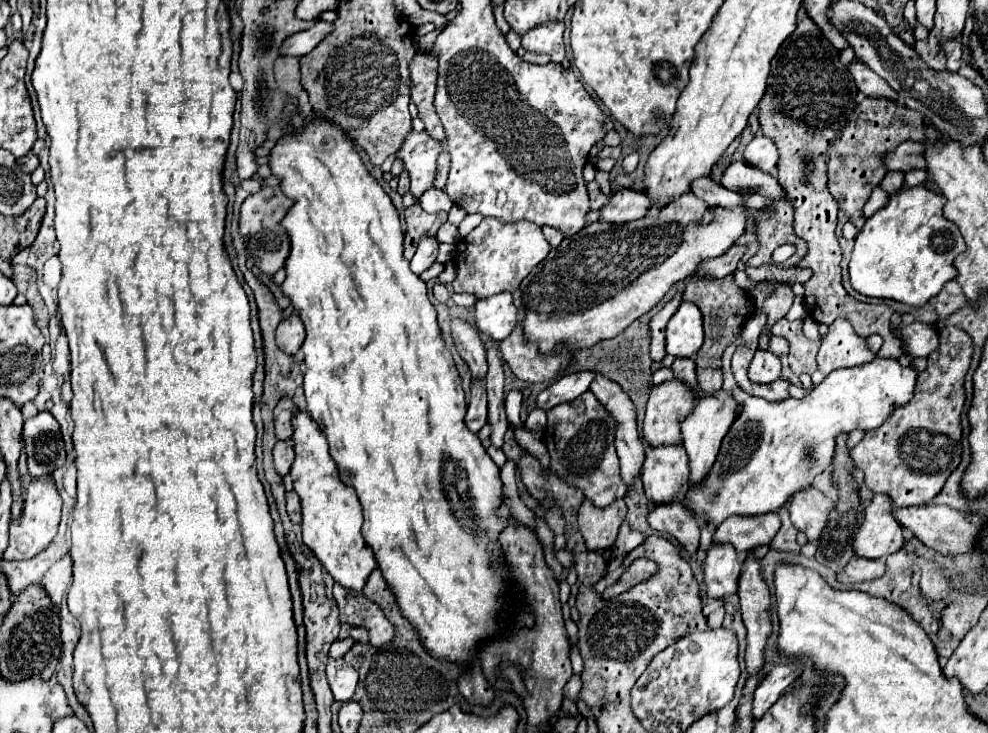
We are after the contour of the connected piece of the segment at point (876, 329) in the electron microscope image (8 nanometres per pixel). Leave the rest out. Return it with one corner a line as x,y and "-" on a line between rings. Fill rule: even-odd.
800,9
798,13
798,23
796,23
796,31
780,45
776,57
772,59
772,75
768,79
768,89
758,105
758,119
760,119
760,127
762,133
766,137
770,137
780,153
780,161
778,161
778,181
784,187
786,195
792,199
792,207
796,211
794,215
794,233
798,237
802,237
808,245
808,253
804,259
800,259
800,263
796,263
796,267
804,269
812,269
812,277
804,283
804,307
806,313
816,321
816,323
824,323
824,325
832,325
838,317
848,319
852,323
852,327
856,329
858,335
866,337
866,335
882,335
884,343
877,356
881,358
899,359
902,355
900,340
890,331
890,315
892,311
886,305
878,305
878,303
860,303
854,297
850,297
846,293
846,289
842,287
842,269
840,269
840,245
838,239
834,235
836,229
836,201
830,197
830,191
826,187
826,149
832,143
836,131
840,131
846,125
846,119
850,115
850,111
856,109
856,85
854,79
850,75
850,71
840,63
838,51
830,45
830,41
820,33
818,25
806,15
804,9
-
806,157
812,157
812,175
808,177
804,171
804,163

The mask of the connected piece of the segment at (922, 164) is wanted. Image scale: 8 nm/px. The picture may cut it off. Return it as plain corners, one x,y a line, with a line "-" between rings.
906,141
898,145
896,151
886,155
886,167
892,171
910,171
910,169
924,169
926,171
926,161
924,161
924,145

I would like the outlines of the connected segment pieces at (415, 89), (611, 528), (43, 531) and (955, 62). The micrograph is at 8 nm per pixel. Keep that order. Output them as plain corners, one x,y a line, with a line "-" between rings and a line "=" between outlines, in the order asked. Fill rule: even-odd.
418,53
410,65
410,95
418,107
418,117
424,121
426,131
434,139
444,137
444,127
434,111
434,93
436,93
436,73
438,63
430,53
=
588,499
578,509
578,529
588,549
610,549
616,541
618,527
626,517
624,499
616,499
612,505
598,509
=
34,479
28,489
26,489
26,499
24,499
24,513
18,523
10,523
10,543
4,553
4,559
30,559
36,553
40,553
48,543
54,539
58,533
58,523
60,523
60,509
62,509
62,499
52,485
50,479
=
950,39
942,43
942,51
946,53
946,63
948,63
948,71
958,71
960,69
960,61
962,61
962,43
960,39

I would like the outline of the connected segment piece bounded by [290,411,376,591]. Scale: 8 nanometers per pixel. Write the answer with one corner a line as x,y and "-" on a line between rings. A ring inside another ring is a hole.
298,411
296,417
292,419
292,425
294,425
292,441
294,441
296,459
294,459
294,465
290,469
290,475
294,479
294,491
298,493
298,497
302,501
302,539
304,539
304,545
316,555
316,559
322,563
326,573
336,583
340,583
348,591
362,591
364,585
366,585
366,577
376,567
376,561
374,561
372,549
364,543
362,533
360,533
360,527
362,527
362,507
360,507
360,501
358,501
354,489
346,487
338,479
336,463
332,461
332,457
328,453
328,441
324,437
324,433
320,431
320,427
316,423
312,423
310,415
306,411

